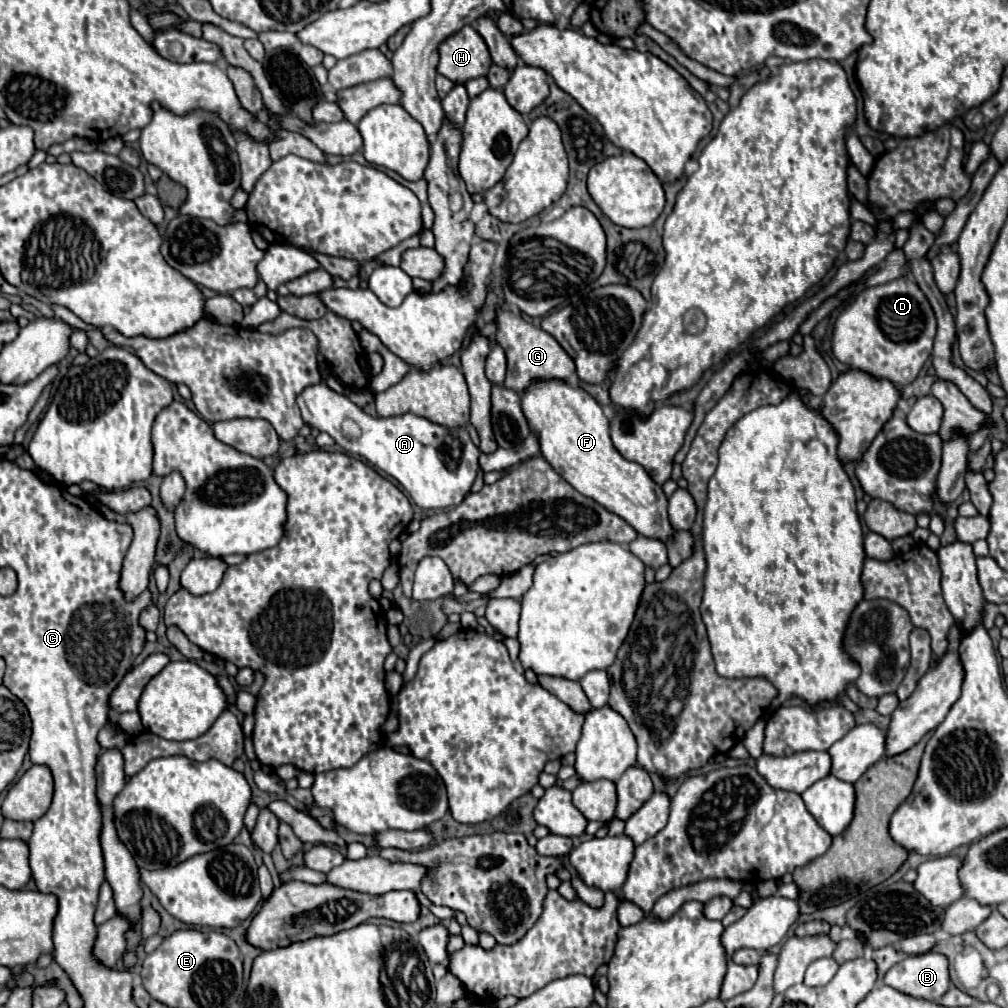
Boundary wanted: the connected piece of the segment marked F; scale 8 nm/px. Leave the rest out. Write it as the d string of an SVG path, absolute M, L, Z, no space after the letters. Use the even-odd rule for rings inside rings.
M556 378L534 380L520 398L522 412L538 438L542 456L568 484L612 514L624 518L638 534L664 544L670 542L676 530L668 520L668 498L662 486L658 486L640 464L620 456L610 440L608 418L586 390Z

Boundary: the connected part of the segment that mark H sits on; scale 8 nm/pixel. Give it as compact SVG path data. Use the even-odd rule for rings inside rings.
M464 26L456 34L448 36L440 44L438 54L438 74L456 84L464 84L470 78L486 76L492 66L486 42L474 30L474 26Z

